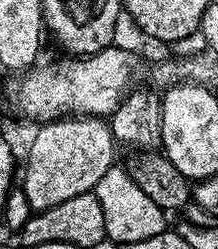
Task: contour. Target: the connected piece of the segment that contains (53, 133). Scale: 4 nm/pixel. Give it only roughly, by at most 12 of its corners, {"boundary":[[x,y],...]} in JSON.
{"boundary":[[108,120],[46,121],[25,157],[30,210],[92,193],[114,168]]}

